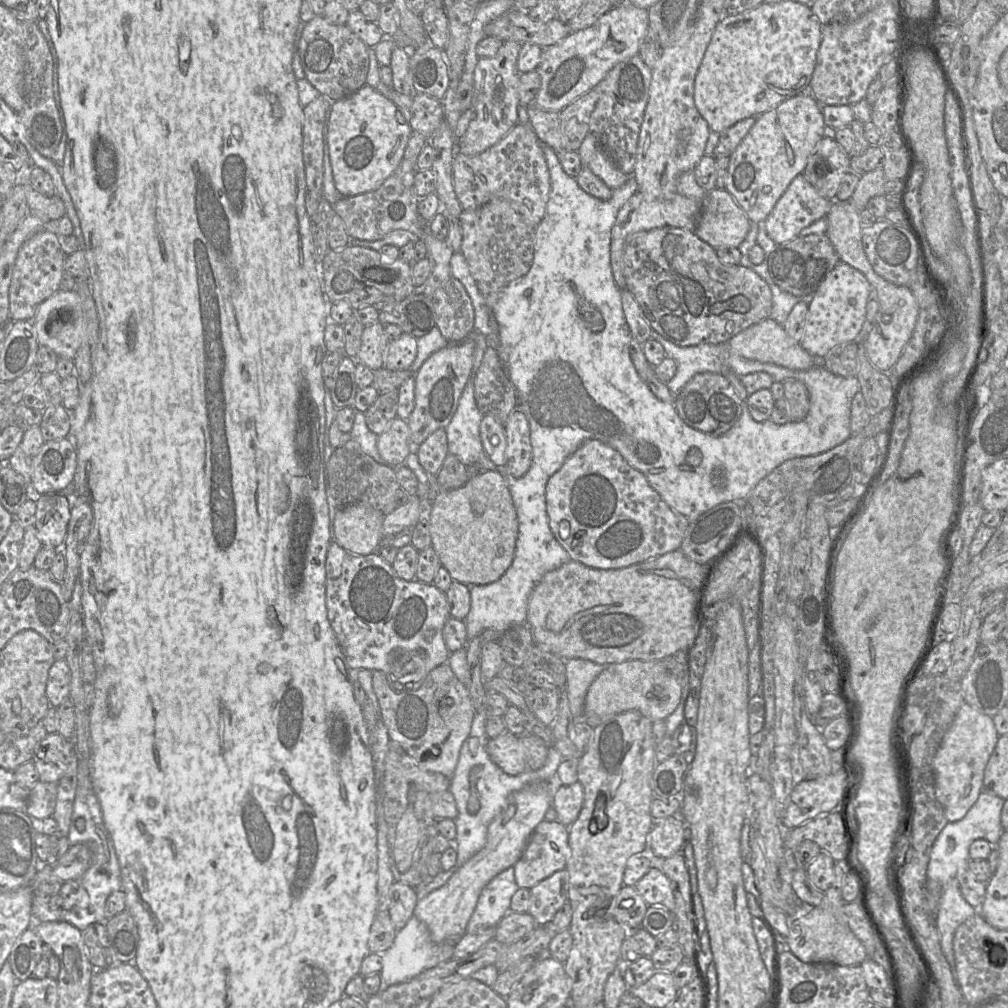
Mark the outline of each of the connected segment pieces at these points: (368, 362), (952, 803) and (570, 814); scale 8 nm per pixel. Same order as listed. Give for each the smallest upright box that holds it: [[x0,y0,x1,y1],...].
[[357,322,389,371],[933,702,998,822],[553,781,584,827]]

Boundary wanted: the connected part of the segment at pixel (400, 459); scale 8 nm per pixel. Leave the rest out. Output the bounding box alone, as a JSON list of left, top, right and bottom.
[377,417,410,467]

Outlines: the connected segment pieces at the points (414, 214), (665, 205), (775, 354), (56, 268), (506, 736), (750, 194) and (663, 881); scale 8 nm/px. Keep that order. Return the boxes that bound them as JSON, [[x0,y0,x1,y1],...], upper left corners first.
[[333,165,428,241],[610,192,702,289],[728,318,821,371],[9,229,65,321],[487,730,528,776],[725,93,825,223],[634,864,675,913]]

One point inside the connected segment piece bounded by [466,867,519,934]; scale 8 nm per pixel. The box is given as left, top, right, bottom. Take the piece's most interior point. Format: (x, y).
(493, 904)

